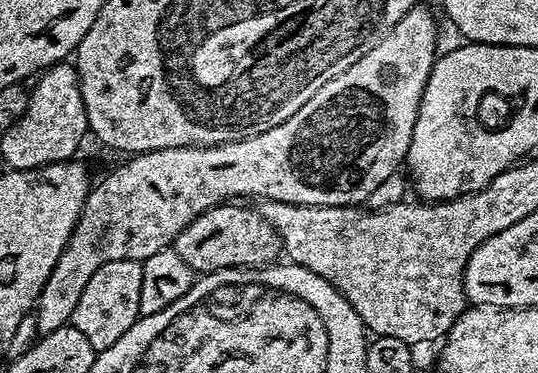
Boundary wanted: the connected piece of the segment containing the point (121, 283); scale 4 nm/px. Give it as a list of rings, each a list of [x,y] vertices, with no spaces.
[[[114,261],[105,263],[105,267],[97,267],[93,271],[93,279],[85,283],[85,291],[81,291],[81,299],[77,299],[77,307],[73,307],[70,324],[74,325],[85,339],[97,351],[113,347],[129,327],[138,321],[141,314],[141,275],[143,266],[137,261]]]

